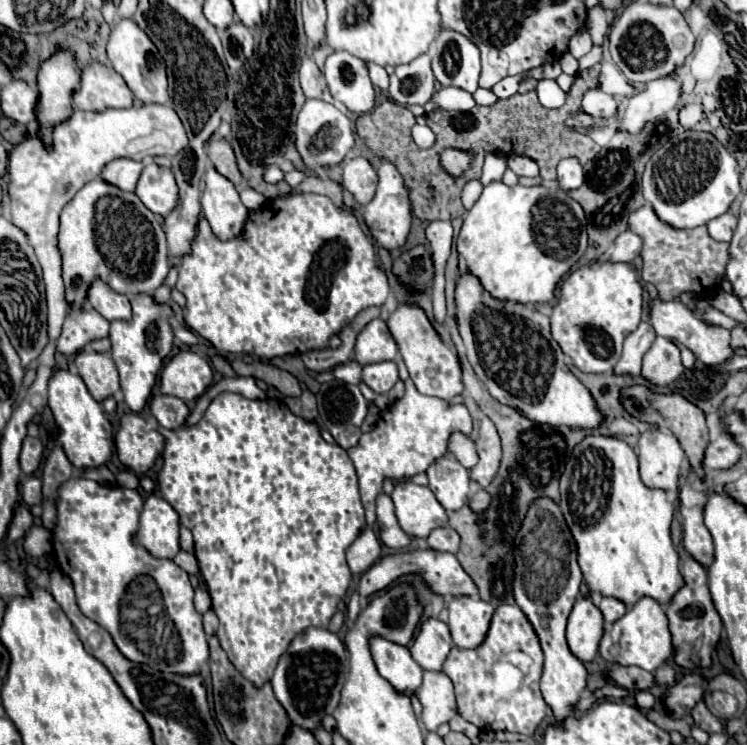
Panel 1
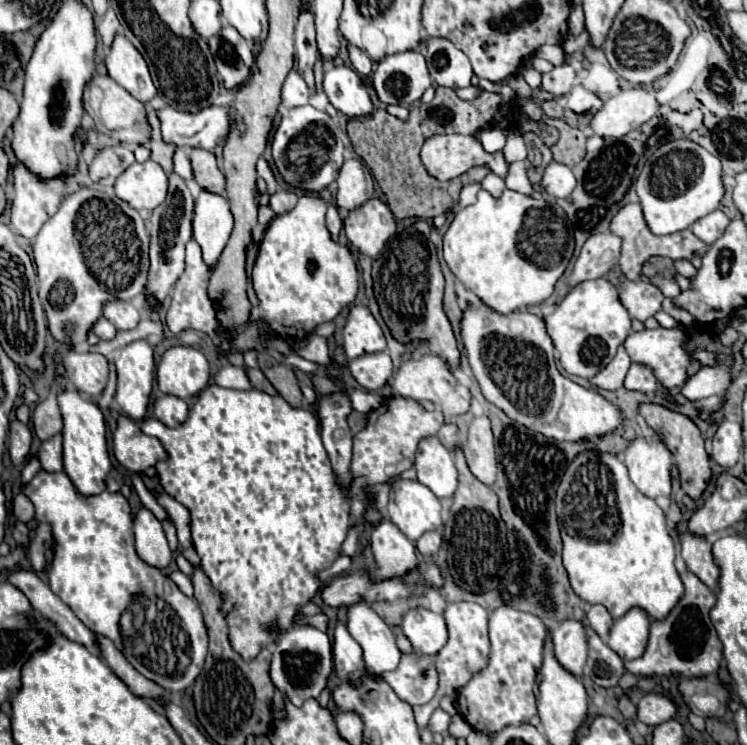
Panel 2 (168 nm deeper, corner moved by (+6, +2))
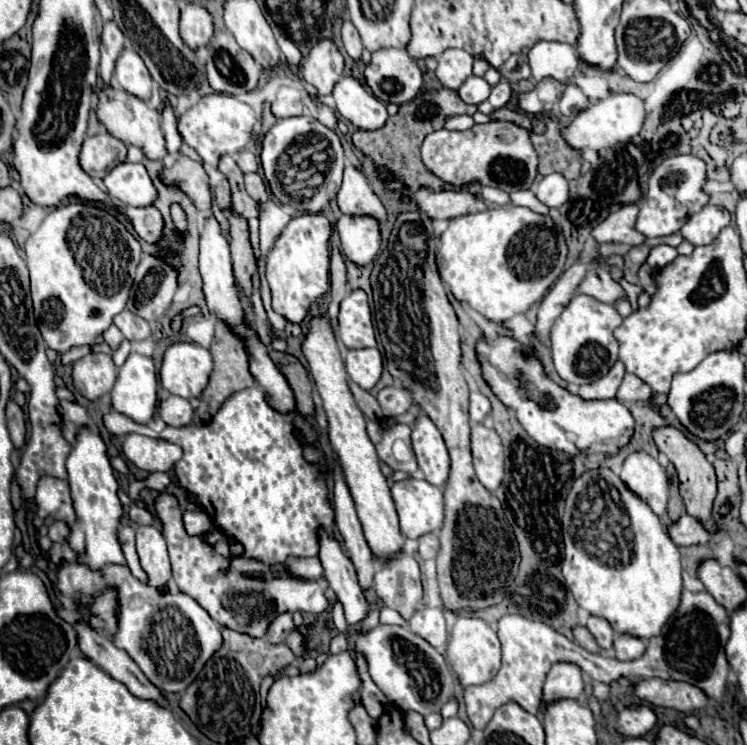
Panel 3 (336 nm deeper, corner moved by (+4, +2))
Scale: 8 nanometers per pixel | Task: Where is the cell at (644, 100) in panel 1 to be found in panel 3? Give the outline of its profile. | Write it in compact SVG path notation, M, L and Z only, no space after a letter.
M619 93L619 95L609 95L603 101L597 101L595 105L589 105L587 109L583 109L569 125L565 125L561 129L561 137L567 141L567 145L575 151L583 151L583 149L607 149L613 147L617 143L623 143L627 139L631 139L633 135L637 135L643 127L645 121L645 109L643 109L643 101L635 95L627 95L627 93Z

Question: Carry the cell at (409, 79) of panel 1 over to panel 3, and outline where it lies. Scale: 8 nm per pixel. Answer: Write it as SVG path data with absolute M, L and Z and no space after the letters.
M377 49L365 67L365 81L377 99L403 105L419 93L423 75L405 49Z

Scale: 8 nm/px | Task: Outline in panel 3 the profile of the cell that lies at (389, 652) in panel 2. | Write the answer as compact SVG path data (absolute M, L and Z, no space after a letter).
M319 529L319 559L325 571L325 579L329 581L331 591L345 607L345 617L349 625L361 623L369 615L369 603L357 583L355 567L351 559L343 553L341 543L327 533L327 529Z

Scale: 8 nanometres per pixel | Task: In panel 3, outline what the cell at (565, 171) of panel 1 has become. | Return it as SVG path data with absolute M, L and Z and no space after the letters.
M551 173L537 185L535 195L547 207L561 207L569 199L569 183L561 173Z

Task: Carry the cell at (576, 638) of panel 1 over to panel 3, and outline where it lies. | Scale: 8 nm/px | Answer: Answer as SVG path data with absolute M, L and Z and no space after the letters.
M555 663L543 683L543 701L537 717L543 719L547 705L561 699L581 699L583 695L583 673L573 663Z

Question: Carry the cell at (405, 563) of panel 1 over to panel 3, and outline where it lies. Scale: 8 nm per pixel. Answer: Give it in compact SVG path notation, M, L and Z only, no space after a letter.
M159 493L153 501L155 519L161 523L161 533L167 541L171 565L173 565L173 581L179 591L193 597L221 627L235 629L239 633L247 633L251 637L265 637L269 623L281 613L305 611L313 615L321 615L329 607L327 599L327 581L305 581L297 577L247 577L239 571L219 571L215 567L215 551L213 545L203 541L197 535L189 535L183 527L183 507L179 499L169 493Z

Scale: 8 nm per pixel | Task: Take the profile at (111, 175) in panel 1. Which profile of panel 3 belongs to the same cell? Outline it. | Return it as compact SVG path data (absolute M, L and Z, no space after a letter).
M99 133L85 137L79 153L79 163L83 171L91 177L105 177L115 165L123 163L127 147L115 139L111 133Z

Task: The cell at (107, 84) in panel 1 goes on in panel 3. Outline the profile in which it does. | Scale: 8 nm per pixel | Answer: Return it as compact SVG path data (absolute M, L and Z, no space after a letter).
M105 87L99 93L99 107L97 107L97 117L99 121L107 127L107 131L111 135L115 135L117 139L121 139L125 145L135 145L139 149L143 149L147 159L163 159L167 157L167 149L165 149L165 137L159 125L159 113L155 109L151 109L145 101L121 91L121 89L113 89L113 87Z

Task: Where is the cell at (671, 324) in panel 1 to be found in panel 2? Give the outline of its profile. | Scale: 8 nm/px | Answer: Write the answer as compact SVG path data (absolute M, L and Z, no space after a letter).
M625 281L621 287L621 303L627 307L629 315L639 321L647 321L661 311L663 293L649 281Z

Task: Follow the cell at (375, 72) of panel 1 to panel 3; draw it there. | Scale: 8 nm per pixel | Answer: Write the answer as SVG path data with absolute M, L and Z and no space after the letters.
M343 21L341 37L343 37L343 45L345 45L345 51L349 53L349 57L351 57L351 59L355 59L355 61L359 61L359 59L361 59L363 45L361 45L359 33L357 33L355 25L351 25L351 21Z

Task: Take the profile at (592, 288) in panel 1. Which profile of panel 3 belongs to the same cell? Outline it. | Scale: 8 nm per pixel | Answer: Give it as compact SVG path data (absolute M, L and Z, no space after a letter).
M575 295L551 329L551 357L559 377L573 385L585 385L603 377L617 361L619 343L615 341L613 331L621 321L623 317L613 305L595 301L587 295Z

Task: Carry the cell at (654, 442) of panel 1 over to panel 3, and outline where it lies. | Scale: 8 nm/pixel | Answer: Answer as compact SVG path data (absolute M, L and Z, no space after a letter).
M637 451L631 453L621 469L621 481L647 505L653 509L655 515L663 515L667 509L669 497L669 481L663 467L647 453Z

